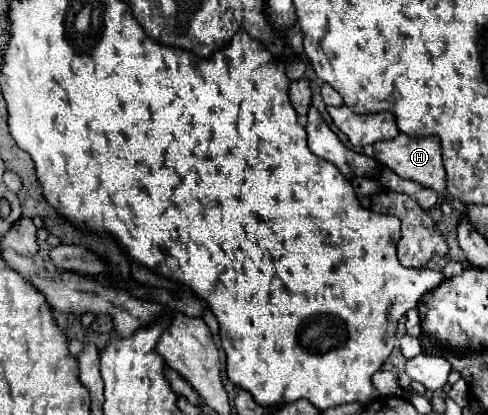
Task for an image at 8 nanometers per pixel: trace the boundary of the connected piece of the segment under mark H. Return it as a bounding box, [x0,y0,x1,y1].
[374,133,446,193]

